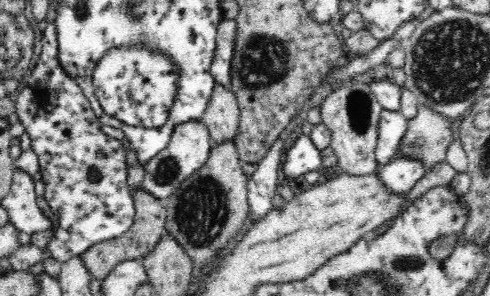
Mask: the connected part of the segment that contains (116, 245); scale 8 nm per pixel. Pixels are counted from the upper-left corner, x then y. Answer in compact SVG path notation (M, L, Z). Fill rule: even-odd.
M131 188L130 195L134 201L135 220L131 228L119 238L104 240L94 244L82 255L84 267L89 271L92 279L103 280L119 263L126 260L143 260L150 252L154 251L156 244L161 239L166 227L166 207L162 206L160 199L142 188Z

